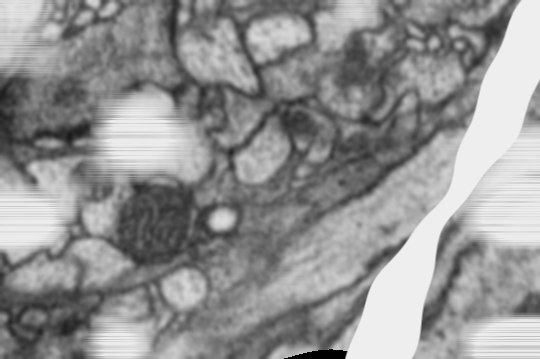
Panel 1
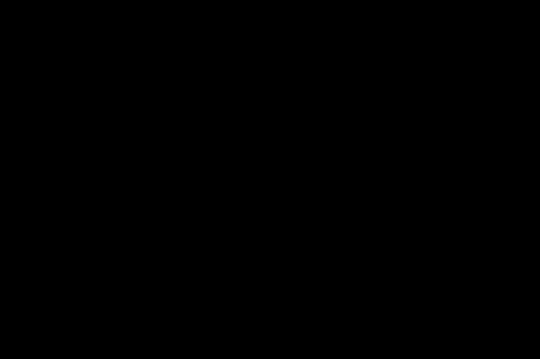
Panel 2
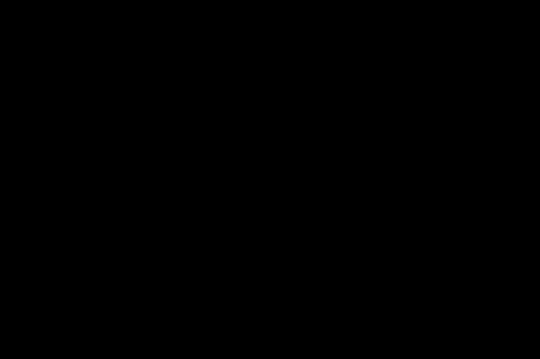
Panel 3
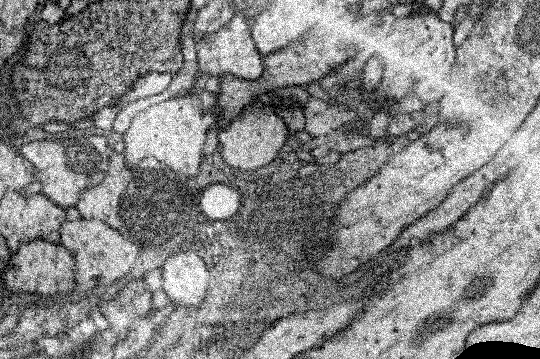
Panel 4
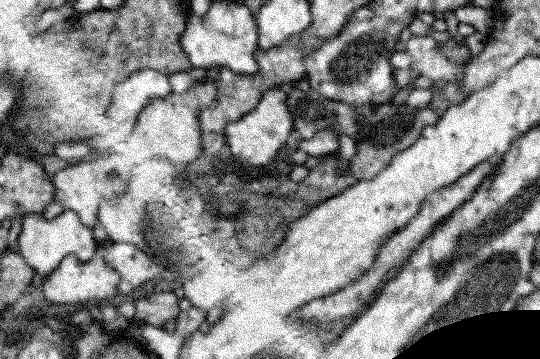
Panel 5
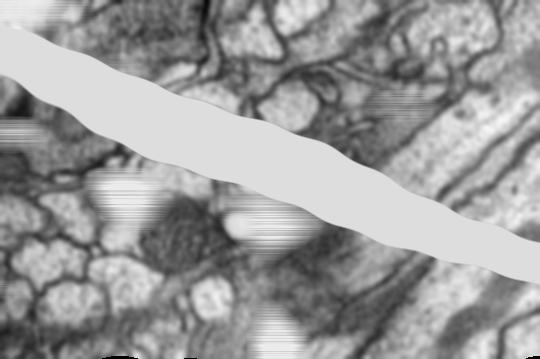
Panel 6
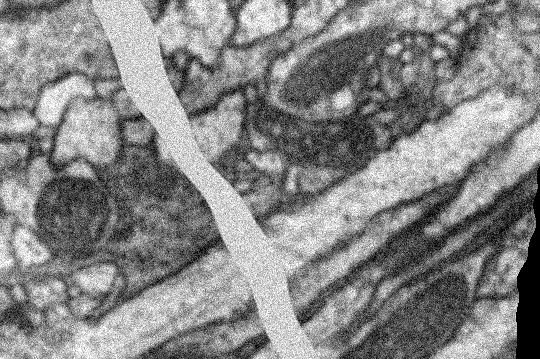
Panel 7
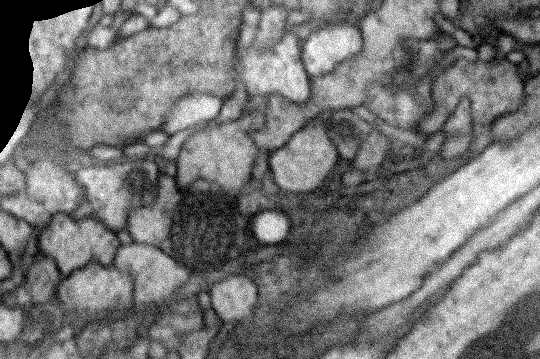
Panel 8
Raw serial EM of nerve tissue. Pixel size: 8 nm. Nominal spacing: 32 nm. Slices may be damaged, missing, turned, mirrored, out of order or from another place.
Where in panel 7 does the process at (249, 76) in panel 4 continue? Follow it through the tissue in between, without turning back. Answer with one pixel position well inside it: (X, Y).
(200, 23)

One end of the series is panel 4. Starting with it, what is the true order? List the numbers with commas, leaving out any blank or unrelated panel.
4, 6, 8, 1, 5, 7

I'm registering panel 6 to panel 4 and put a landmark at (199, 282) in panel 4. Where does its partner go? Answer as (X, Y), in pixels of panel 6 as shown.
(229, 305)

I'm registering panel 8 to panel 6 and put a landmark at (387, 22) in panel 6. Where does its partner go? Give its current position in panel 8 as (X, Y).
(415, 72)

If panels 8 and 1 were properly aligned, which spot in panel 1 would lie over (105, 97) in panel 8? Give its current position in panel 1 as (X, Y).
(52, 90)

